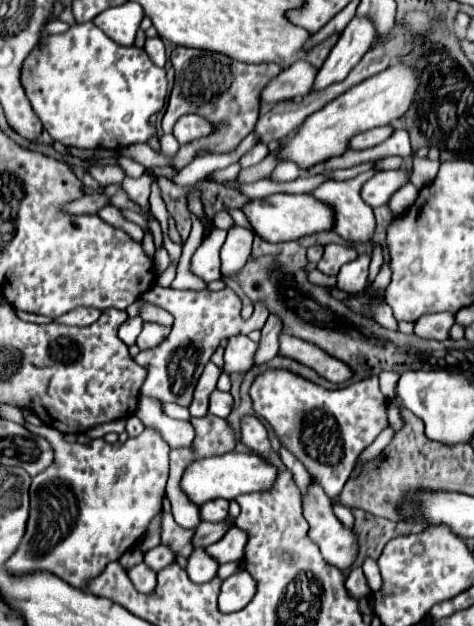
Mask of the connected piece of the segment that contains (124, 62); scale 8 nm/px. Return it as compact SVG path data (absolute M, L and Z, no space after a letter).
M75 23L65 33L45 35L45 45L37 43L21 65L21 85L43 129L55 141L67 147L103 147L109 151L119 151L133 143L147 143L153 135L157 135L157 127L149 123L149 119L163 107L167 95L165 71L153 65L143 49L115 45L93 23Z

